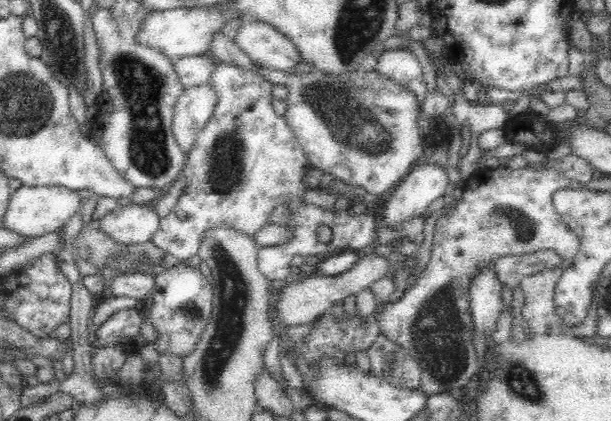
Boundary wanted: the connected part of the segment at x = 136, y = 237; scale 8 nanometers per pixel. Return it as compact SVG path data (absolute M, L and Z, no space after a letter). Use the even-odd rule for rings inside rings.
M131 203L124 207L116 206L98 220L98 227L116 243L142 244L150 241L152 235L158 230L160 221L153 204Z

